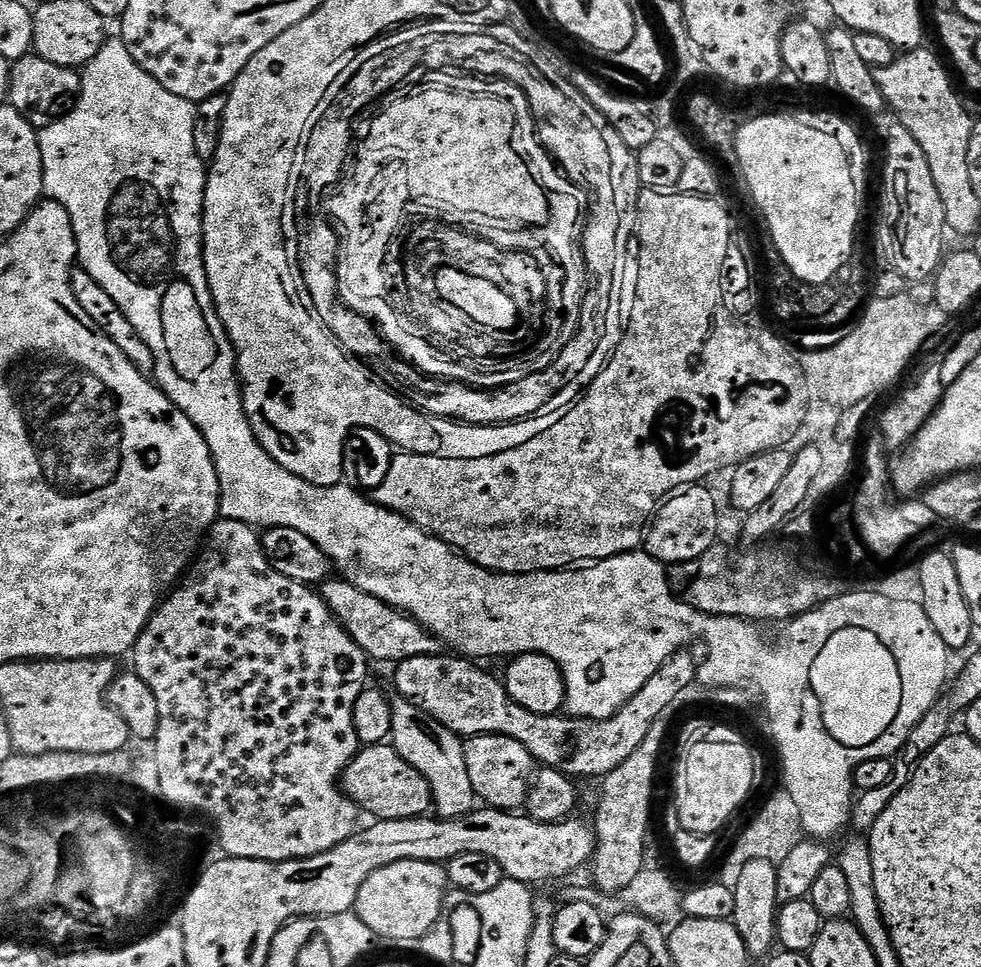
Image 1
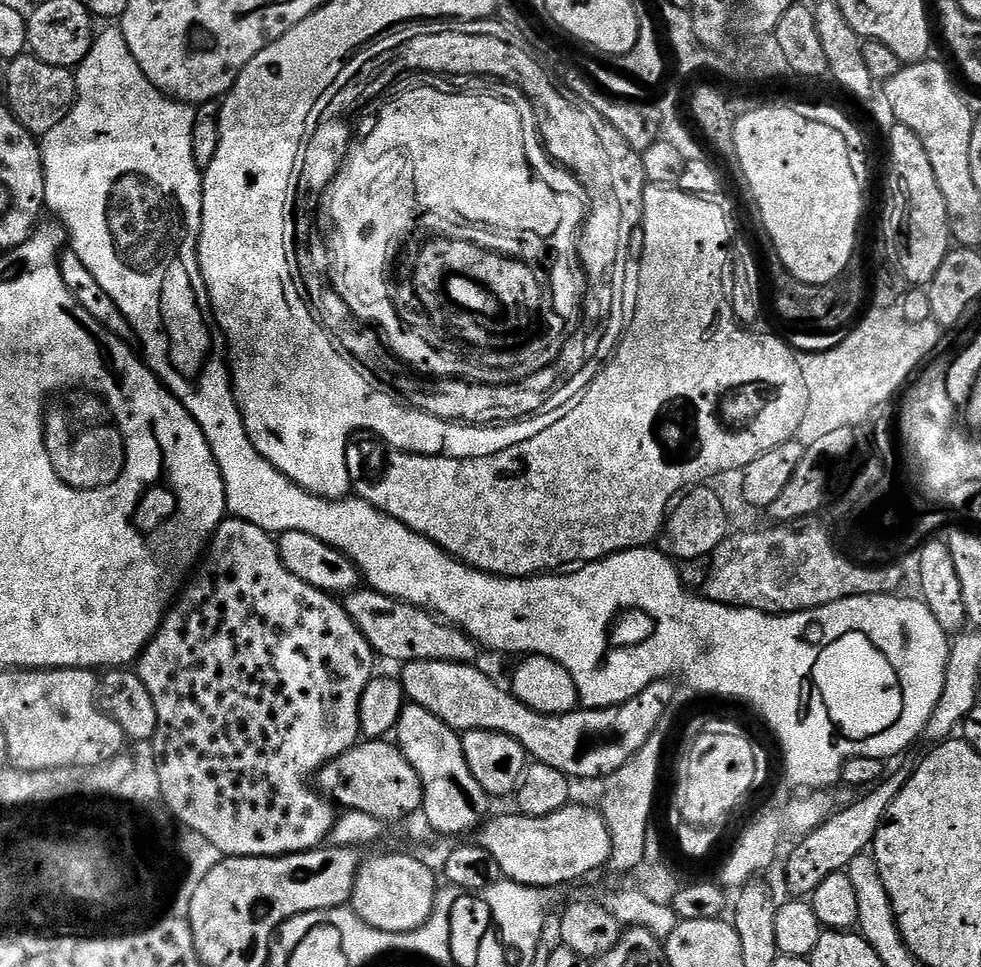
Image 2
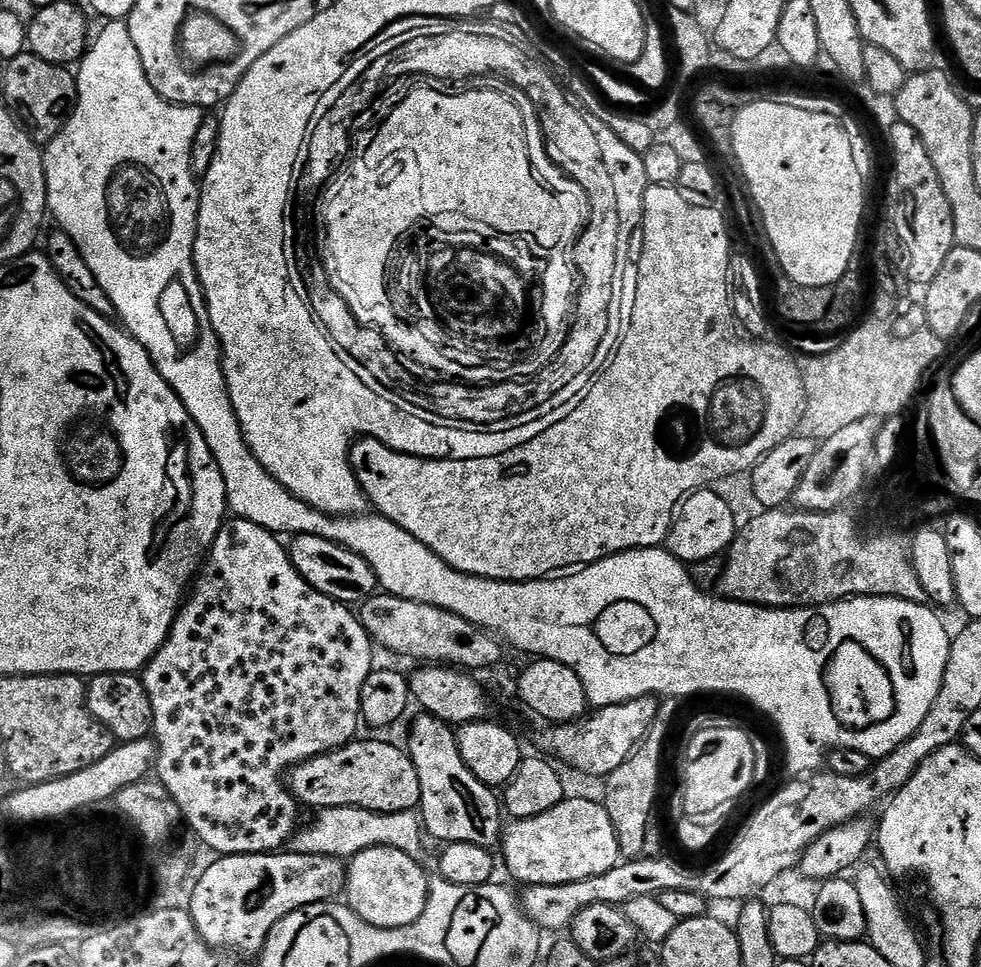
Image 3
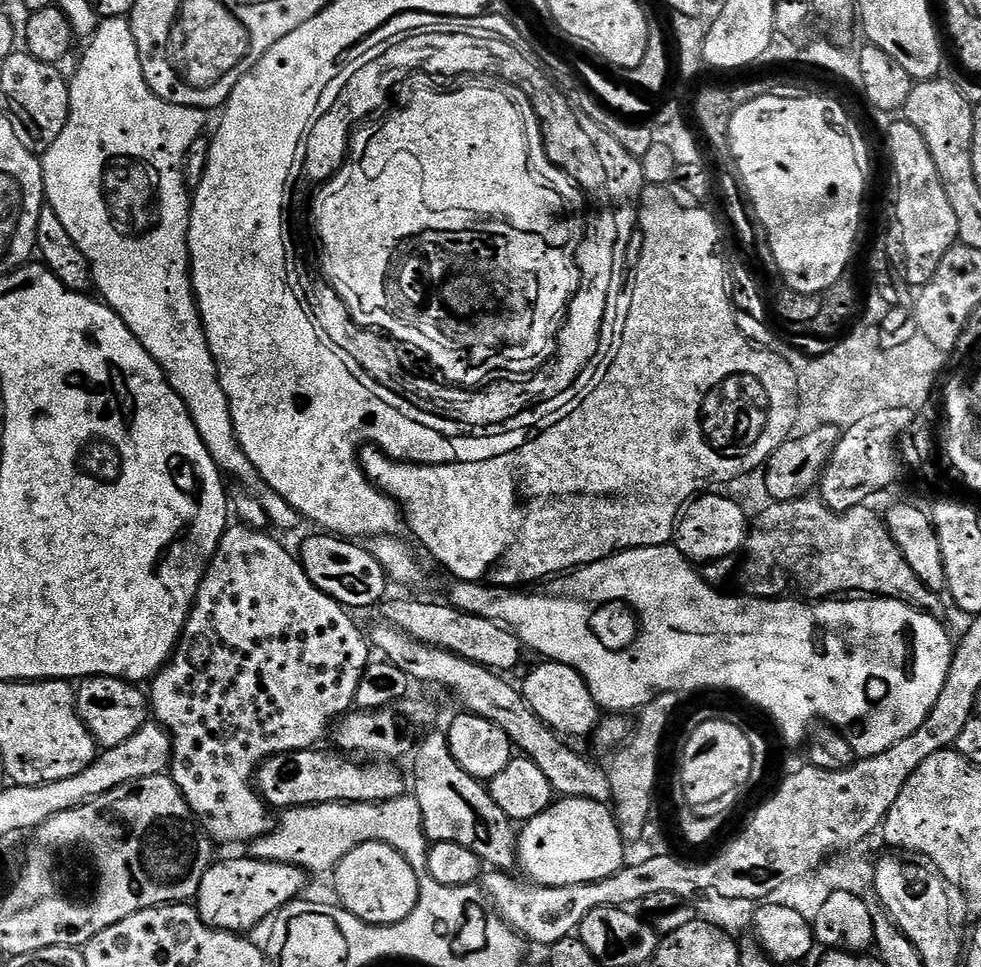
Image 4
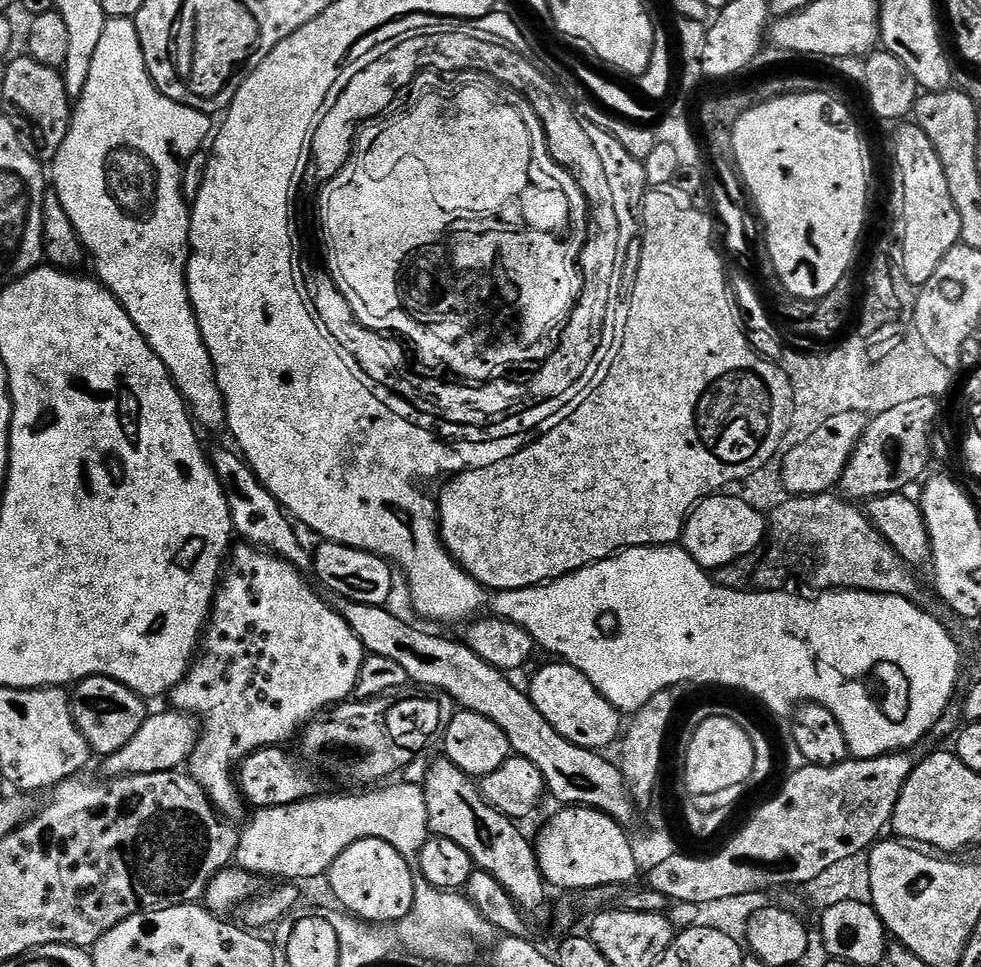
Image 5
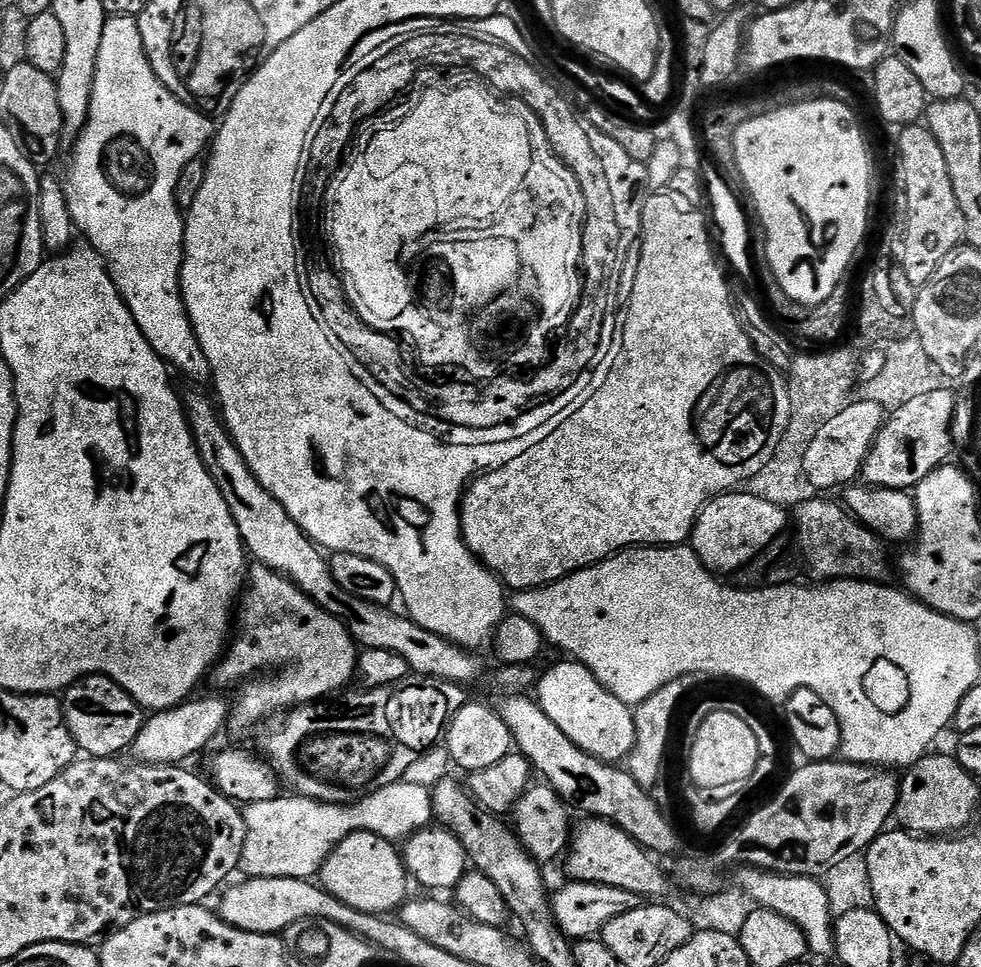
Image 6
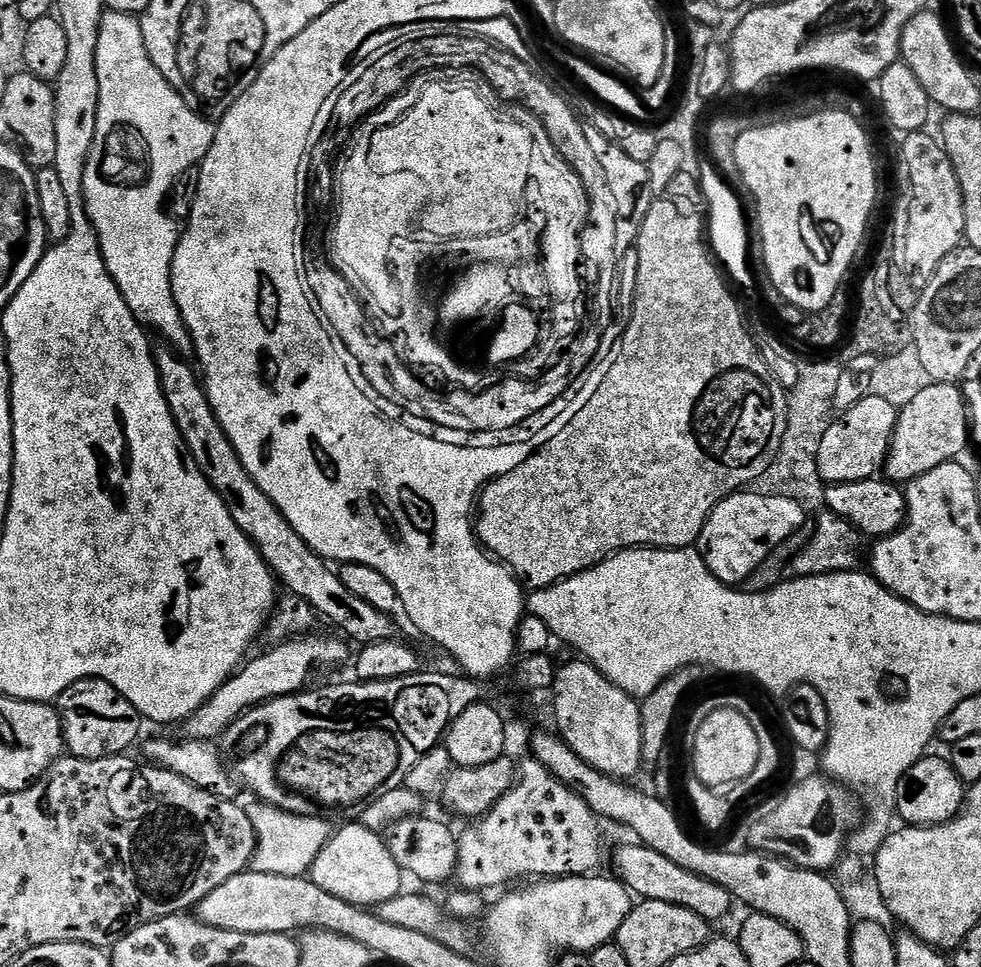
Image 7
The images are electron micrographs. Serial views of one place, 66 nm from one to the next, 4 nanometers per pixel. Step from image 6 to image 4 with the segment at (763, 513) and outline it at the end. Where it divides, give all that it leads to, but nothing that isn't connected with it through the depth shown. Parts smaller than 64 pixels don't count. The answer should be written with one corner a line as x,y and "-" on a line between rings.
701,494
685,507
676,526
674,546
687,560
701,566
737,555
747,545
749,531
750,518
738,502
719,494

